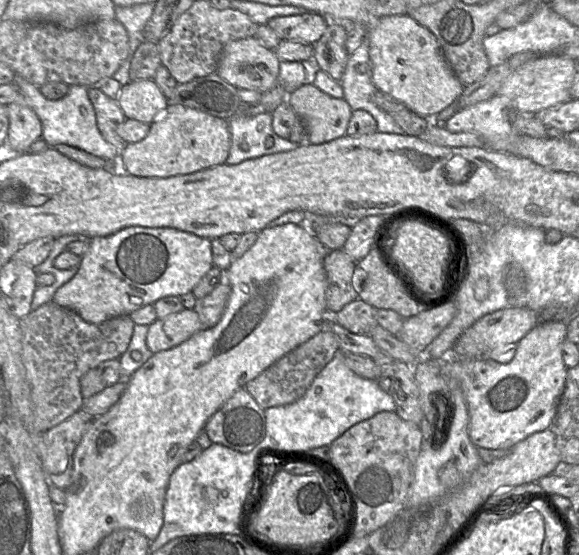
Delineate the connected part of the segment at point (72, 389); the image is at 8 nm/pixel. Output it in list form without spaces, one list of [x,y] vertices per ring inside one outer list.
[[[53,301],[31,310],[25,317],[20,318],[22,361],[31,386],[36,431],[45,433],[81,410],[84,401],[81,377],[104,361],[120,358],[129,346],[134,326],[135,323],[129,315],[117,316],[99,324],[88,323],[75,311],[61,307]]]

